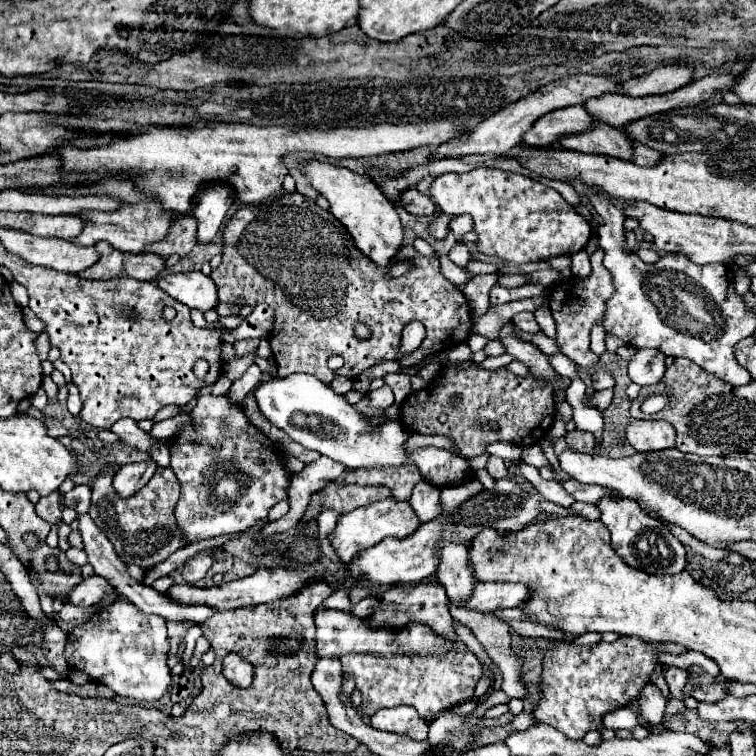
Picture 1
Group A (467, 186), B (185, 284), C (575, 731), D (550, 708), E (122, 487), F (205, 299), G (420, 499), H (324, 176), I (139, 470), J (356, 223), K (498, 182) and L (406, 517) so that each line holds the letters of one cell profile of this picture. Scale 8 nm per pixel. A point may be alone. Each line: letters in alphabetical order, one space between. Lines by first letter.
A K
B F
C D
E I
G
H J
L

